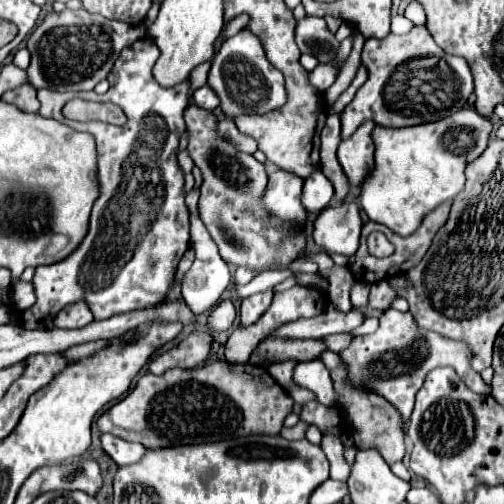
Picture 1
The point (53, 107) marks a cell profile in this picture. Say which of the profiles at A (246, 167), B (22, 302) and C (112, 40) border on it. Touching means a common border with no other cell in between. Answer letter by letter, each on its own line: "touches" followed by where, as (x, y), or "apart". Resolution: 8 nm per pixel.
A: touches (184, 119)
B: touches (34, 296)
C: touches (120, 53)

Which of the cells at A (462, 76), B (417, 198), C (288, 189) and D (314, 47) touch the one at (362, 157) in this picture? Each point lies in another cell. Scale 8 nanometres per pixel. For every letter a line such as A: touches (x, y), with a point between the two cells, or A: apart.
A: touches (359, 126)
B: touches (373, 156)
C: apart
D: apart

